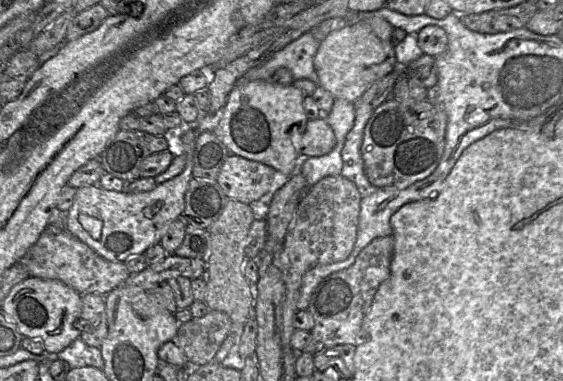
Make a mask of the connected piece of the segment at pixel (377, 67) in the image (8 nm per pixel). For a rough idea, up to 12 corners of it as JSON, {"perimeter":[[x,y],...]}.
{"perimeter":[[347,21],[319,44],[318,84],[356,102],[396,64],[393,26]]}

